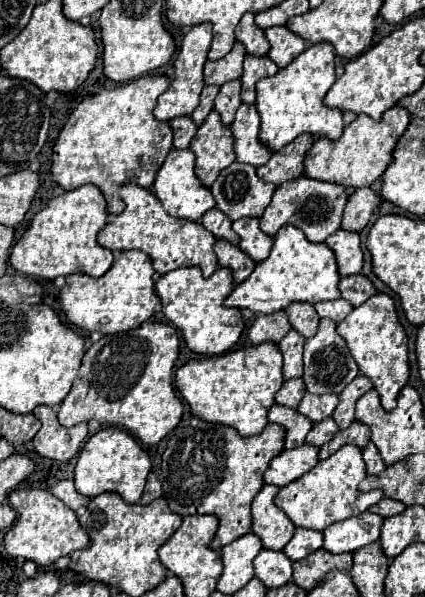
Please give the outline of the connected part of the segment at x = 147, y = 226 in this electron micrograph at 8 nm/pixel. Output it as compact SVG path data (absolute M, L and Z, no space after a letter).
M126 184L120 196L126 202L126 210L110 218L110 222L98 232L98 244L106 246L108 250L142 250L152 258L154 270L158 274L166 274L182 266L200 266L204 276L214 274L214 270L218 268L218 260L214 260L216 240L214 236L210 236L210 232L206 232L206 228L202 228L202 224L168 216L160 200L148 188Z

